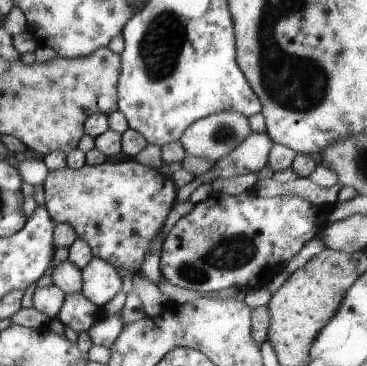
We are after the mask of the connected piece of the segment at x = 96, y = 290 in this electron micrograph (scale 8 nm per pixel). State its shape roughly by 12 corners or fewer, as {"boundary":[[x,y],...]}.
{"boundary":[[94,257],[81,269],[82,294],[105,305],[123,289],[116,267]]}

